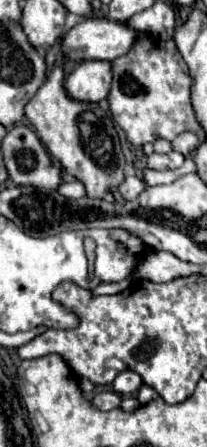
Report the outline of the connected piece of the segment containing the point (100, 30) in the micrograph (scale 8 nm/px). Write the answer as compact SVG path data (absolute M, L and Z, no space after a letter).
M92 18L70 28L60 42L60 52L68 60L112 62L126 54L140 32L108 18Z

